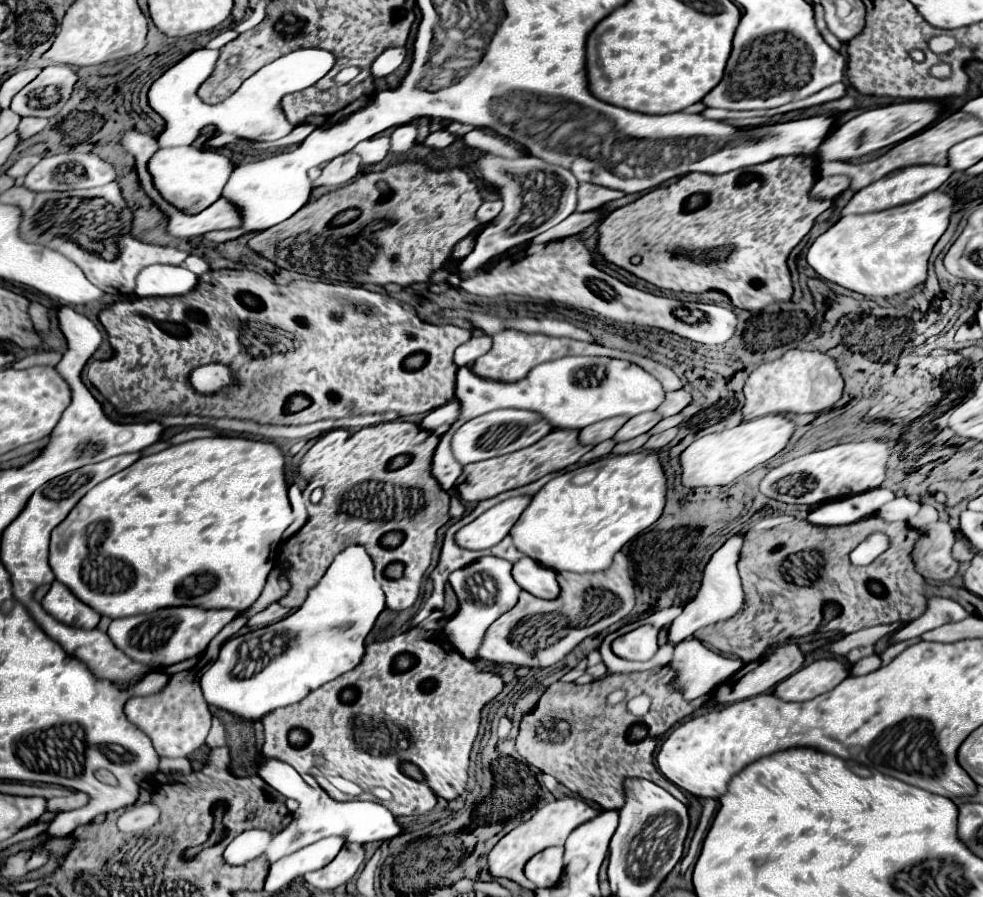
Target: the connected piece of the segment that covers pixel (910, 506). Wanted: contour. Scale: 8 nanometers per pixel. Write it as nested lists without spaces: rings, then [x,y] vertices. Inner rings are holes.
[[[897,496],[895,500],[887,502],[877,514],[887,520],[887,522],[897,522],[897,520],[909,520],[919,512],[921,504],[909,500],[907,496]]]

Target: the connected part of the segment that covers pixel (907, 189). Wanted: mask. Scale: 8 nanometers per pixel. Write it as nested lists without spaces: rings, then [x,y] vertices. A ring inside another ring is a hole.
[[[911,166],[911,168],[903,168],[899,172],[893,172],[891,176],[885,176],[883,180],[877,180],[869,186],[865,186],[863,190],[859,190],[851,202],[843,208],[841,214],[865,214],[865,212],[875,212],[875,210],[887,210],[905,202],[913,202],[933,190],[937,190],[941,184],[945,184],[949,180],[949,176],[953,174],[953,170],[949,166]]]

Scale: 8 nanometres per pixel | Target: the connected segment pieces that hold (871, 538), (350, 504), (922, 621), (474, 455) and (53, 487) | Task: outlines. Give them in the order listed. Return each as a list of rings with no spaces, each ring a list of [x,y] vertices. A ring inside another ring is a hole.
[[[873,532],[873,534],[869,534],[851,554],[849,554],[849,558],[851,558],[851,562],[853,564],[857,564],[857,566],[867,566],[867,564],[871,564],[875,558],[879,558],[885,550],[889,548],[889,538],[887,538],[887,534],[883,532]]]
[[[393,420],[393,422],[381,422],[375,426],[361,428],[353,434],[349,430],[331,430],[303,456],[299,464],[299,474],[309,482],[305,492],[313,492],[315,488],[321,488],[323,498],[321,502],[311,506],[307,524],[287,544],[289,552],[285,552],[285,560],[293,564],[291,574],[289,574],[291,592],[285,596],[285,600],[279,600],[279,604],[291,610],[297,610],[307,598],[307,588],[313,588],[315,584],[319,584],[319,580],[323,578],[333,558],[349,544],[361,544],[363,548],[367,548],[367,552],[371,552],[375,560],[375,574],[387,596],[389,610],[405,610],[415,604],[419,596],[421,578],[433,560],[433,550],[437,544],[437,530],[451,520],[449,494],[439,486],[439,482],[431,474],[431,464],[433,464],[433,454],[435,454],[437,444],[439,444],[439,436],[435,436],[433,432],[427,432],[421,426],[407,422],[407,420]],[[399,454],[409,454],[411,462],[399,470],[391,470],[391,460]],[[393,530],[403,534],[403,542],[397,548],[381,546],[381,538]],[[395,562],[403,564],[401,578],[387,576],[387,568]]]
[[[929,600],[927,604],[927,614],[923,614],[921,618],[903,624],[897,634],[891,634],[889,642],[897,644],[897,642],[905,642],[905,640],[913,640],[913,638],[921,638],[921,634],[939,628],[943,624],[949,622],[959,622],[965,618],[965,610],[953,602],[953,600]]]
[[[513,408],[491,410],[487,414],[467,420],[463,426],[459,426],[451,438],[451,450],[453,450],[453,456],[461,464],[473,464],[473,462],[489,460],[495,456],[503,456],[503,454],[527,448],[527,446],[535,444],[537,440],[541,440],[551,430],[553,430],[553,426],[547,420],[543,420],[543,416],[539,416],[537,412],[513,410]]]
[[[133,452],[133,454],[121,454],[115,458],[109,458],[105,462],[97,462],[91,466],[83,466],[75,472],[71,472],[71,476],[59,476],[47,484],[43,484],[27,502],[25,510],[17,516],[17,520],[13,520],[1,538],[1,562],[7,568],[7,572],[11,574],[13,580],[13,596],[15,600],[19,600],[21,604],[29,604],[33,590],[41,584],[49,584],[55,580],[55,574],[47,562],[49,556],[49,538],[51,538],[51,530],[61,524],[65,520],[65,516],[71,512],[71,508],[91,490],[95,488],[99,482],[107,480],[109,476],[129,468],[133,462],[137,462],[141,458],[141,452]]]

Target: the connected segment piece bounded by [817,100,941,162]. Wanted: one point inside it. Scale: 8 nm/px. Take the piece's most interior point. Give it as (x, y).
(873, 129)

